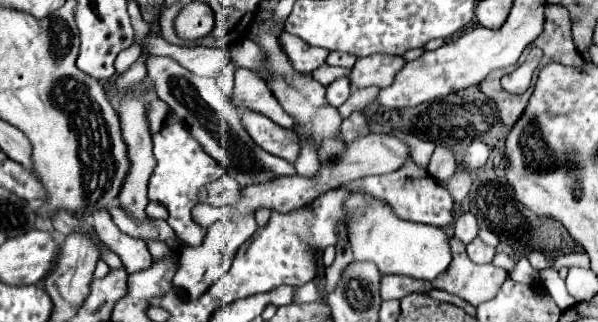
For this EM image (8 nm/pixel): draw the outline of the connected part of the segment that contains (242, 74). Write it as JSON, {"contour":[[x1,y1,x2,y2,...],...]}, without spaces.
{"contour":[[237,68,231,100,233,100,233,106,237,106,239,110,253,108,253,112,261,112,263,116,269,116,275,124,283,128,293,126,291,116,281,108,281,104,277,102,273,92,267,88,267,84,247,68]]}

